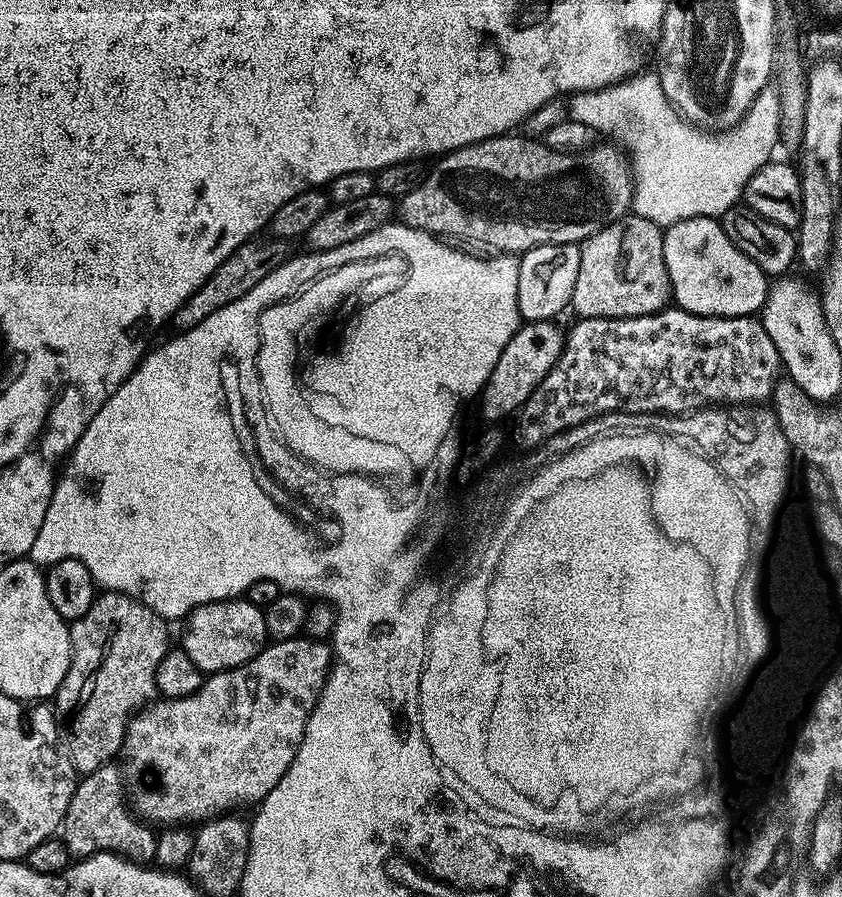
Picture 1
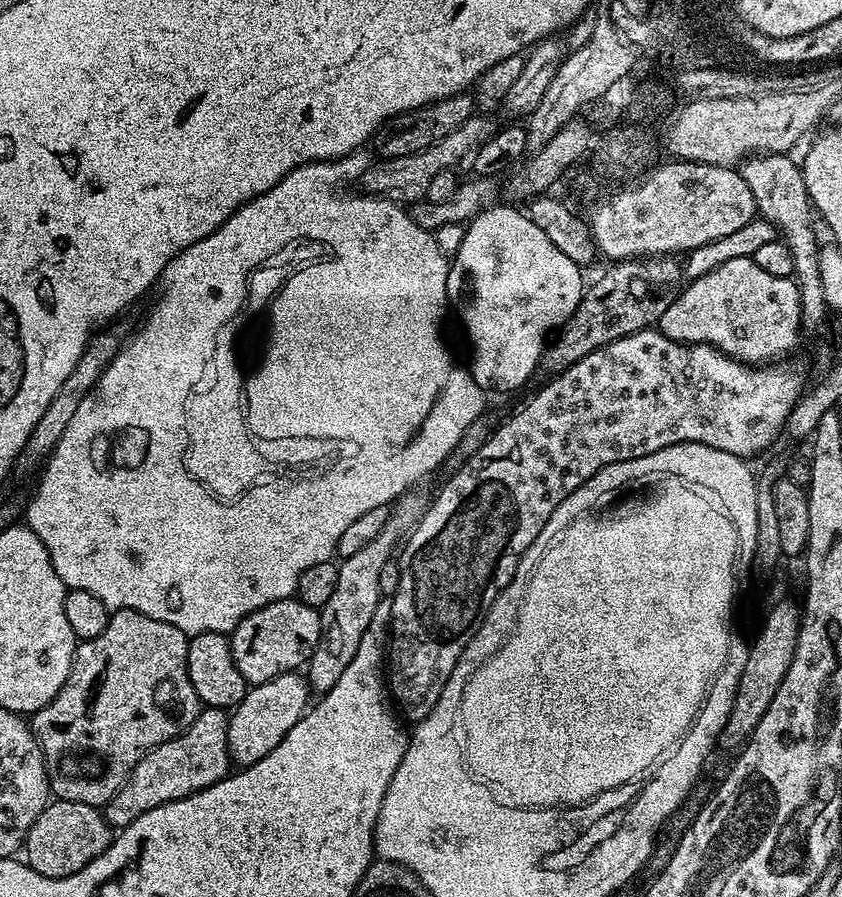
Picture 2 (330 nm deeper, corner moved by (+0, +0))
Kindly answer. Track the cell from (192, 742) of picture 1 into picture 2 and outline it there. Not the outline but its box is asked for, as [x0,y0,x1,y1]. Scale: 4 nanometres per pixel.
[306,490,430,694]

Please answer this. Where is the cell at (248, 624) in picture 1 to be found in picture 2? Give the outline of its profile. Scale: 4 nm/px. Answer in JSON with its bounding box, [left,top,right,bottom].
[230,598,320,686]

